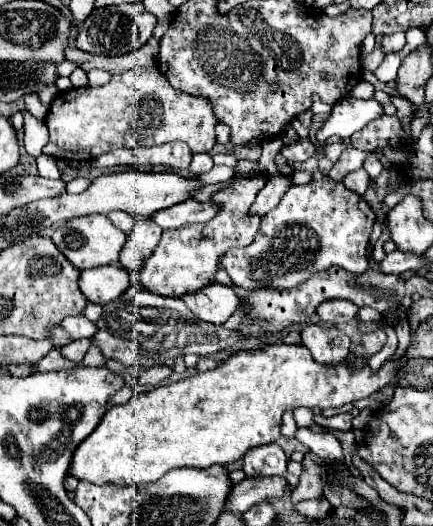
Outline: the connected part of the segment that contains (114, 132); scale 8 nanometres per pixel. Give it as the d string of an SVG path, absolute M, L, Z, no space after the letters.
M154 66L114 74L114 78L100 88L86 86L58 92L44 120L50 130L44 154L86 162L122 146L160 146L176 140L186 142L192 152L210 152L216 144L216 116L210 106L206 98L192 98L190 94L174 90Z

